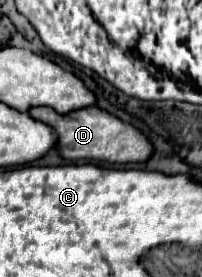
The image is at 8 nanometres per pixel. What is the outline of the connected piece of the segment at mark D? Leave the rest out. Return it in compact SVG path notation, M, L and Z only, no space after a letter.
M90 106L72 110L68 114L56 114L52 108L30 108L28 114L34 120L48 124L56 134L56 150L66 160L98 160L108 164L130 164L144 162L152 154L150 142L130 124L110 116L108 112Z

